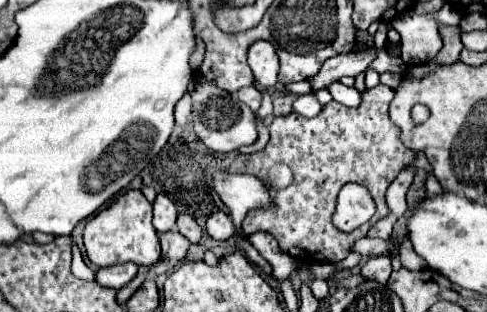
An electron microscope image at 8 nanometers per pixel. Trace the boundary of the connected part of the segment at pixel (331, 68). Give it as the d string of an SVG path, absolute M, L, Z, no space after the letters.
M372 45L366 51L330 57L322 65L322 69L314 77L308 79L308 83L310 83L312 91L320 91L320 89L326 89L328 85L332 85L334 81L340 81L346 75L356 77L368 69L368 65L376 59L376 55L378 55L378 49Z

